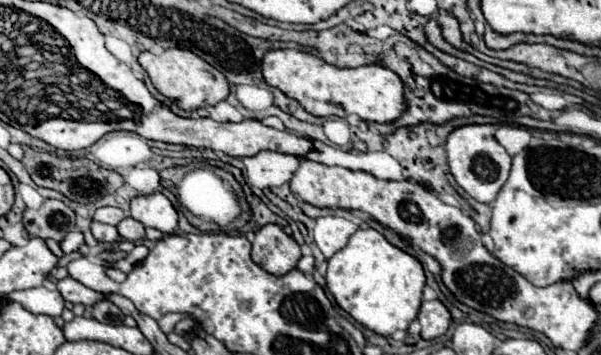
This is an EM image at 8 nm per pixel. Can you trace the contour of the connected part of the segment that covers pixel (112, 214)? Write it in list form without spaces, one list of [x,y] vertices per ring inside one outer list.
[[[101,207],[95,211],[93,219],[107,223],[107,225],[119,225],[119,221],[123,221],[127,215],[119,209],[119,207]]]

